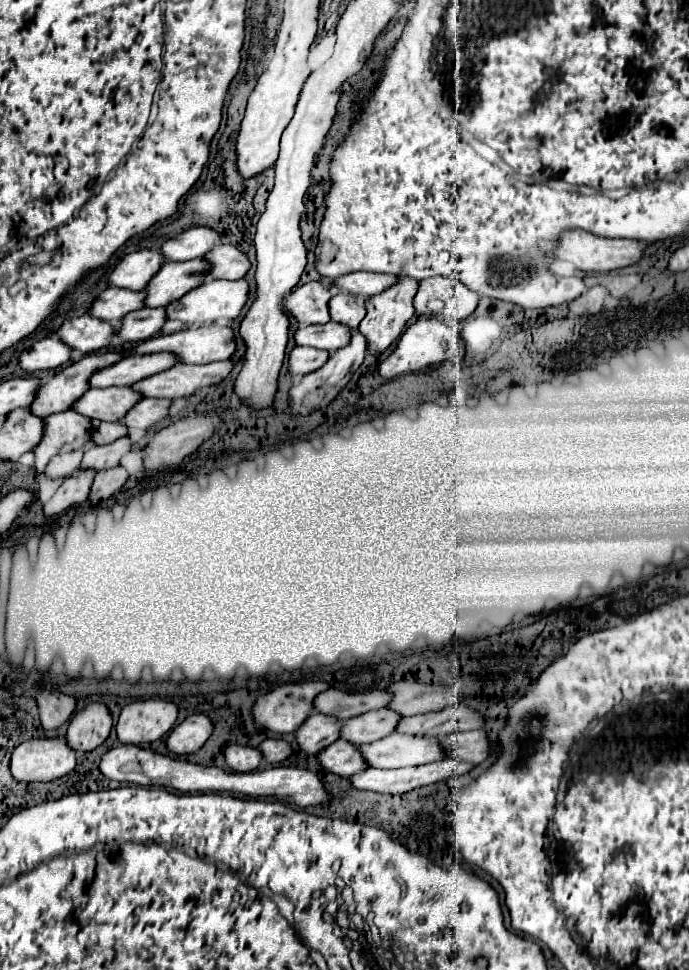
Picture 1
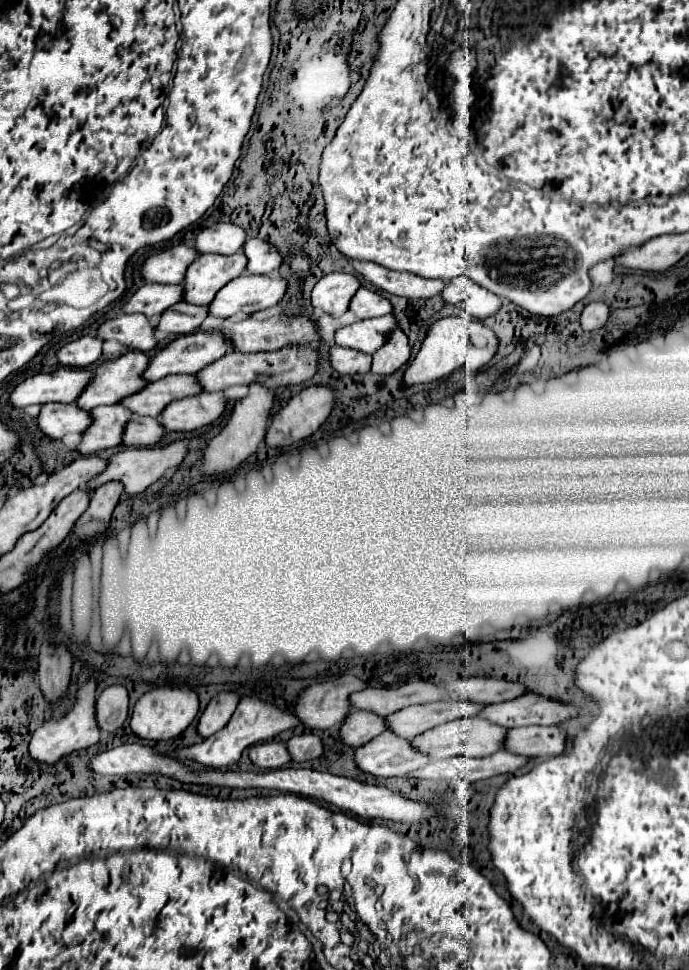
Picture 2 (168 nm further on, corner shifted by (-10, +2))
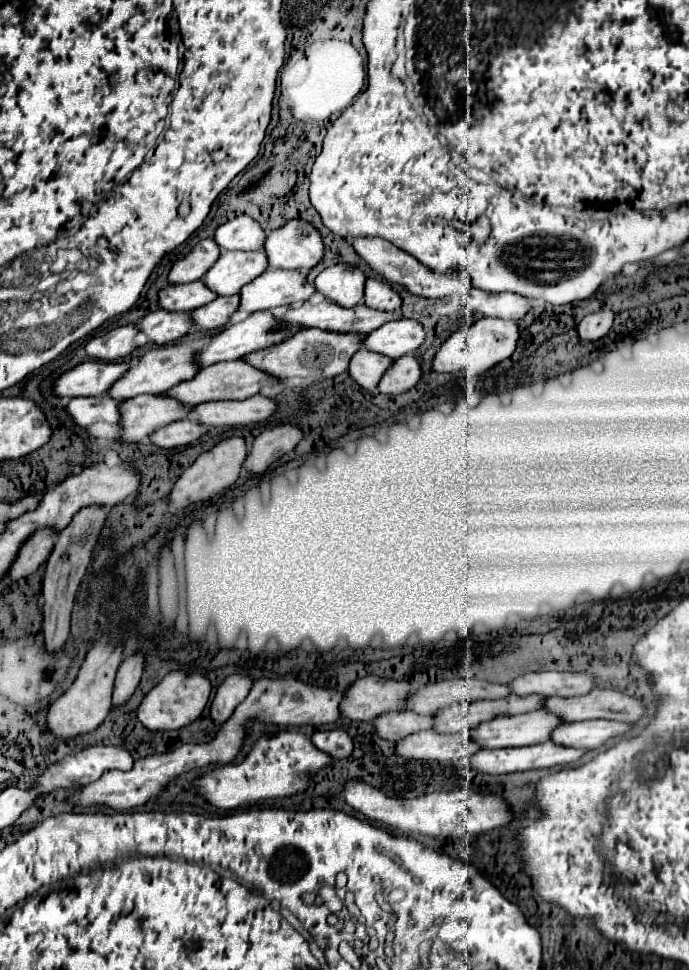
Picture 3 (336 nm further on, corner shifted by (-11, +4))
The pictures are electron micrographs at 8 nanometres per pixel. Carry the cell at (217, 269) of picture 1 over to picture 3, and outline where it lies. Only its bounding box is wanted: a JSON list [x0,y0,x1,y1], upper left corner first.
[264,220,324,270]

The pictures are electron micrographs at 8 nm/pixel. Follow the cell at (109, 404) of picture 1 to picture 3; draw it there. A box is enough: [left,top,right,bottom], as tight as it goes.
[162,360,278,404]

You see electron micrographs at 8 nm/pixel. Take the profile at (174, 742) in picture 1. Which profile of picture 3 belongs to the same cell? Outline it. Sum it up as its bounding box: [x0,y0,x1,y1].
[210,674,252,724]

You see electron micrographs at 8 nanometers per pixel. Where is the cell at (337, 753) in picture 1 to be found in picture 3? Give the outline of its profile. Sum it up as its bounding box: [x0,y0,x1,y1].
[394,730,478,762]

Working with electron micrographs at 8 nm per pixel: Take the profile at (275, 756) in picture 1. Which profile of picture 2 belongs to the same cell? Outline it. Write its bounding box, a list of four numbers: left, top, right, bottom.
[287,734,323,762]

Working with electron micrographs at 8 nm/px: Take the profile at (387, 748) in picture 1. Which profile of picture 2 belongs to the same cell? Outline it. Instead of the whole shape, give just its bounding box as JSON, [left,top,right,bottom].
[413,716,509,758]

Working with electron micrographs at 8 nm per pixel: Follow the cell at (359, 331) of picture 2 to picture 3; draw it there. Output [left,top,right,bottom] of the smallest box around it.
[364,318,424,356]

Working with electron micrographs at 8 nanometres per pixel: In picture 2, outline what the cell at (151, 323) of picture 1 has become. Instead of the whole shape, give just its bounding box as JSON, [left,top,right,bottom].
[157,302,209,334]

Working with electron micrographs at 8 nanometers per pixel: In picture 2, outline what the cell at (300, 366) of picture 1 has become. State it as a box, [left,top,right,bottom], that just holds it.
[331,346,371,376]

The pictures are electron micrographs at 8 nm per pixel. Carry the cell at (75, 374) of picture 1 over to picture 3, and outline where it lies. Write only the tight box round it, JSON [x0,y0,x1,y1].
[106,346,198,400]

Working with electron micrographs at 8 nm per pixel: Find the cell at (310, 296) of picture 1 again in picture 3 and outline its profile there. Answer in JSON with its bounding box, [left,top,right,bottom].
[316,264,364,308]

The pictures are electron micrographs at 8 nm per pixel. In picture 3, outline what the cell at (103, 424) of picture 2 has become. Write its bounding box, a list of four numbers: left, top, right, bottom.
[118,394,188,442]

